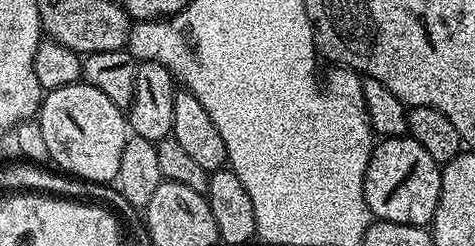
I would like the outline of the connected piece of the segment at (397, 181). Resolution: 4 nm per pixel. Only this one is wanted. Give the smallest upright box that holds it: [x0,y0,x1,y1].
[363,134,442,228]

